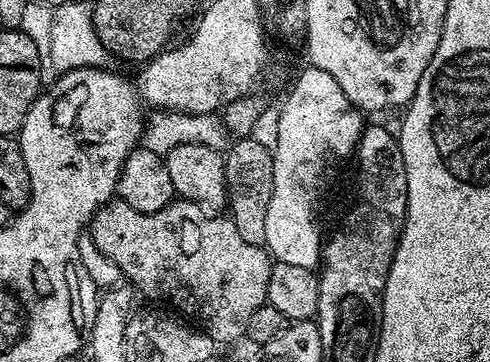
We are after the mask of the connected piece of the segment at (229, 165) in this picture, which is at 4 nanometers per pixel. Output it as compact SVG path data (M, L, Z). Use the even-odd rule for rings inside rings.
M237 138L224 155L224 168L228 178L228 201L226 211L238 225L238 233L250 245L264 247L266 241L266 209L270 207L274 191L273 152L266 145L249 138Z

